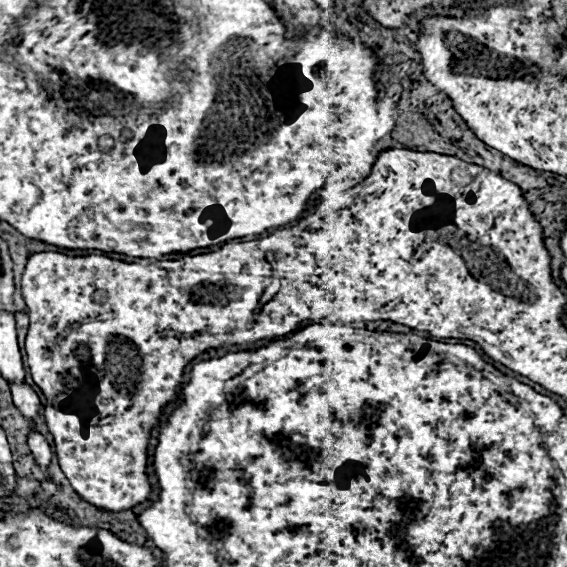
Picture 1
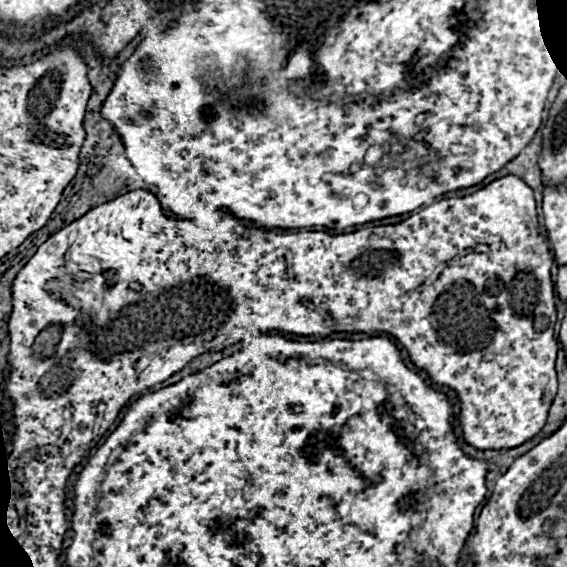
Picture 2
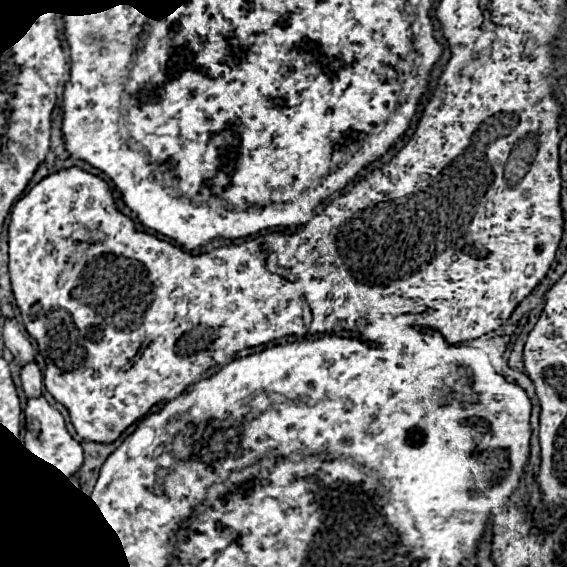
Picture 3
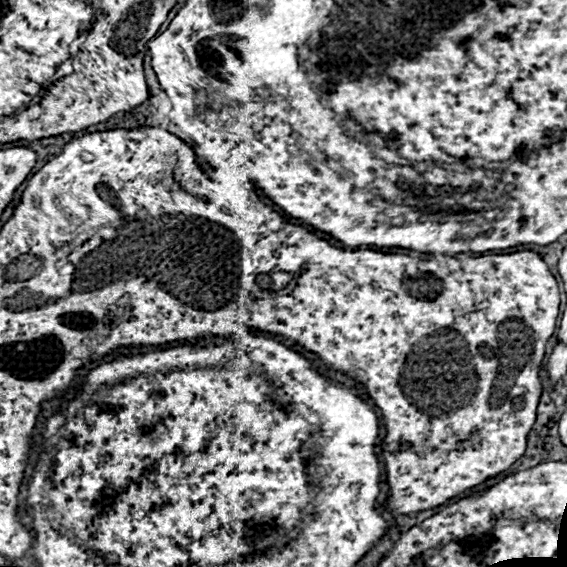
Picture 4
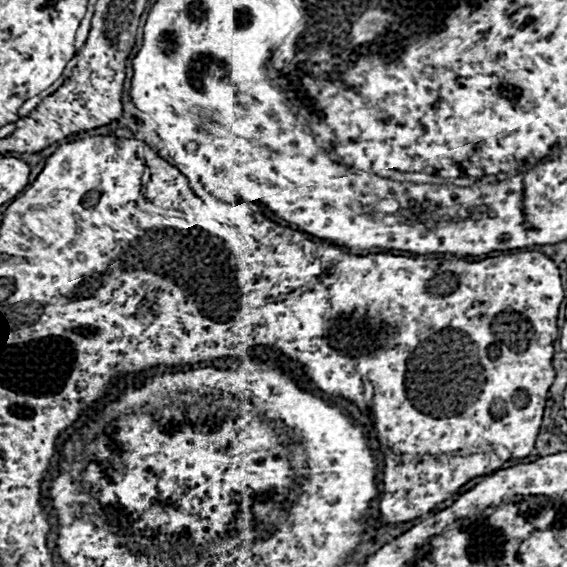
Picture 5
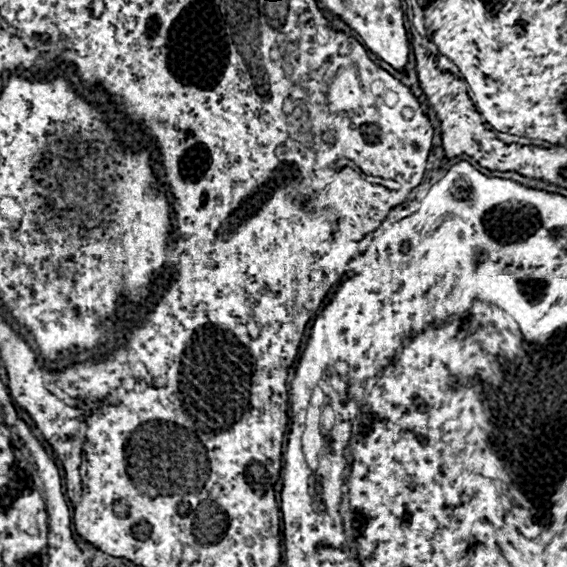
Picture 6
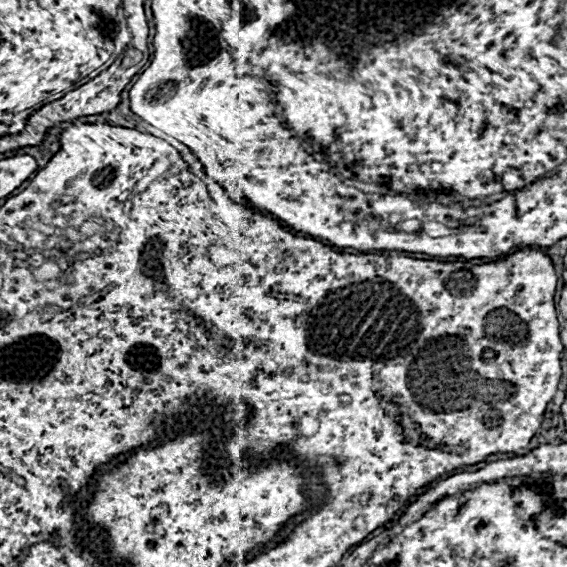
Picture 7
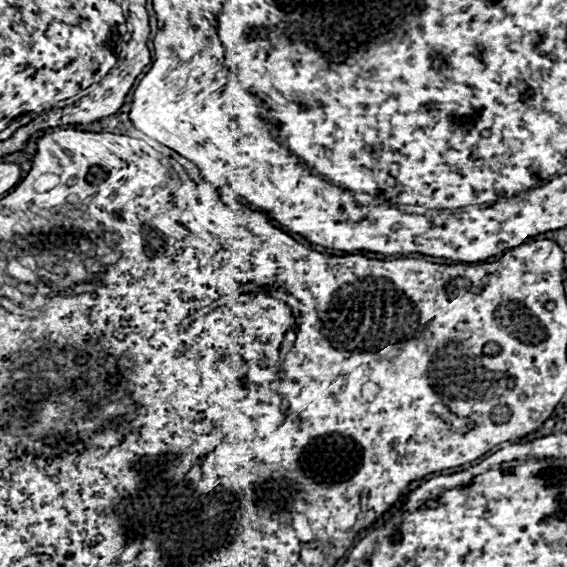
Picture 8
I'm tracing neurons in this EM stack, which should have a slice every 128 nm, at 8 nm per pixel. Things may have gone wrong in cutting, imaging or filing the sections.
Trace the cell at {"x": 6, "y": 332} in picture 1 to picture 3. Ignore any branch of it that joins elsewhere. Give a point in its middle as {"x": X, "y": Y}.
{"x": 50, "y": 446}

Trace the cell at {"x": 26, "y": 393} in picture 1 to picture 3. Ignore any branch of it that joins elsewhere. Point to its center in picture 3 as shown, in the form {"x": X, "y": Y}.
{"x": 31, "y": 380}

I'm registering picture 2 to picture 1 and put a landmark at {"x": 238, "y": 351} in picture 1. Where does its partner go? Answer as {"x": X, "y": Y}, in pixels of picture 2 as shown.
{"x": 347, "y": 333}

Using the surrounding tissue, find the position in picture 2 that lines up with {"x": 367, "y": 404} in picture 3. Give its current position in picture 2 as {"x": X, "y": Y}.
{"x": 246, "y": 152}

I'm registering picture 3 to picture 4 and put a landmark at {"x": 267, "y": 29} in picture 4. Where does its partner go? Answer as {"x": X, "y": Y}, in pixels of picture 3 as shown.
{"x": 456, "y": 478}

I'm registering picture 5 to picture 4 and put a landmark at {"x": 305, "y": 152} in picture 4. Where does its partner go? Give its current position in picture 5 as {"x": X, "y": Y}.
{"x": 292, "y": 161}

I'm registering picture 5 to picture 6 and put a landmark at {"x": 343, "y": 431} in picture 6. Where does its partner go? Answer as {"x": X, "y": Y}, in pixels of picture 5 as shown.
{"x": 409, "y": 197}

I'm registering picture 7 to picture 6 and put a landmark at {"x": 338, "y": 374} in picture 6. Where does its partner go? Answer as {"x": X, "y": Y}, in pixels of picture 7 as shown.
{"x": 346, "y": 207}

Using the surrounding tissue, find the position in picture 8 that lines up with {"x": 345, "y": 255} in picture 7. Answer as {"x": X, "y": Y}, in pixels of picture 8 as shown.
{"x": 339, "y": 260}

